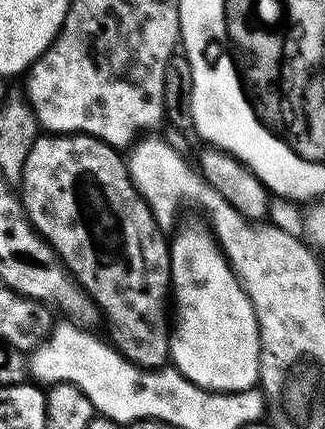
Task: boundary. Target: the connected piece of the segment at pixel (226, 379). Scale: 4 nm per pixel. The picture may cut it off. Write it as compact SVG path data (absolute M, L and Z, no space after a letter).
M185 228L169 244L171 304L177 307L169 360L197 388L226 394L248 392L258 383L261 370L255 310L216 239L202 228Z

